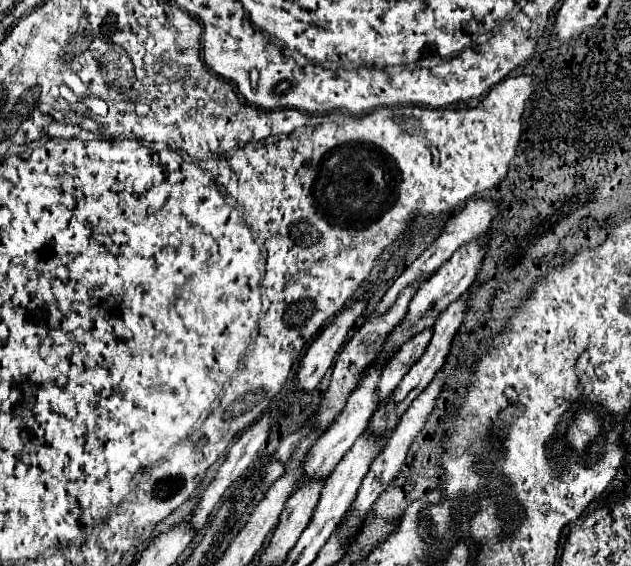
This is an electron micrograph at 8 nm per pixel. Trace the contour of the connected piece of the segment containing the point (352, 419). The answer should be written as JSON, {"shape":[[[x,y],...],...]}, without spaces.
{"shape":[[[378,364],[378,368],[374,368],[374,372],[366,372],[366,380],[362,380],[362,384],[348,398],[346,408],[342,410],[342,414],[336,416],[334,424],[314,444],[314,448],[310,452],[310,460],[306,462],[306,478],[328,476],[336,468],[336,464],[342,460],[342,456],[352,448],[352,444],[356,442],[356,438],[360,434],[364,434],[366,420],[370,420],[370,412],[374,412],[374,408],[378,408],[378,404],[380,404],[380,400],[374,400],[374,392],[378,388],[378,376],[380,376],[380,372],[382,372],[382,364]]]}

